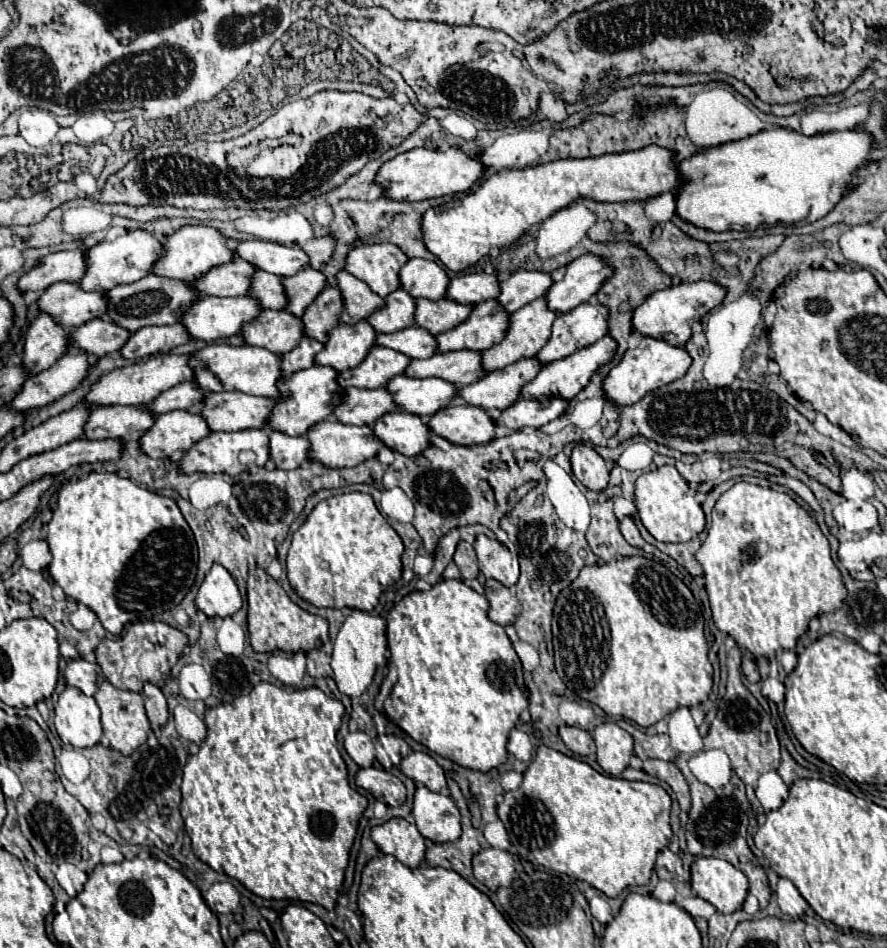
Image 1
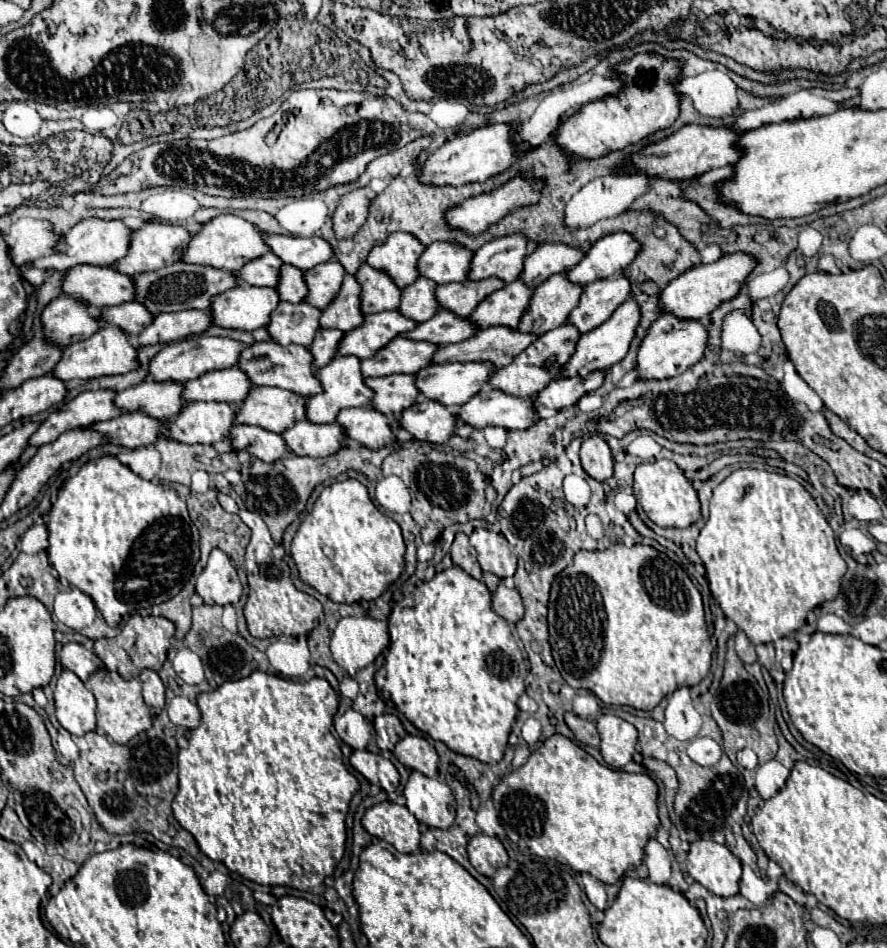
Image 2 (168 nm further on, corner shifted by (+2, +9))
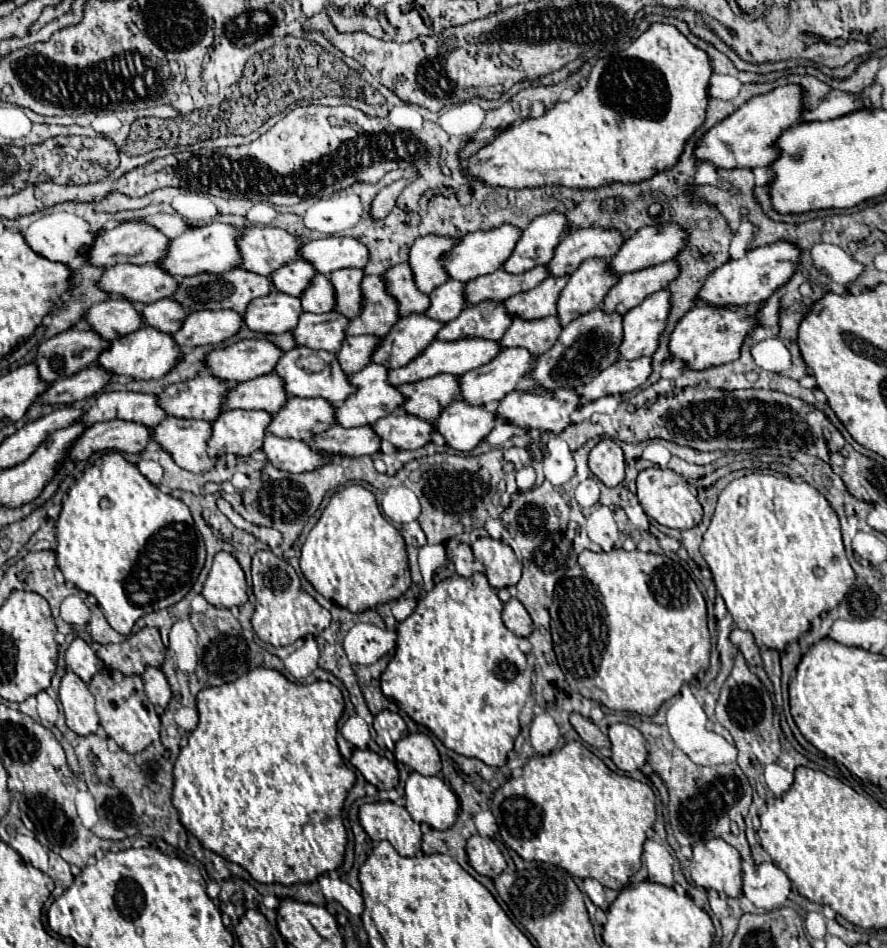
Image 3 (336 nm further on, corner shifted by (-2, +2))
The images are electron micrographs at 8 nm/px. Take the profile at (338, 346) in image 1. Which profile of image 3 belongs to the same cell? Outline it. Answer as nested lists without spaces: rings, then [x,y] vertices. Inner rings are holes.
[[[425,314],[401,318],[375,350],[373,362],[383,364],[389,370],[409,364],[437,338],[437,332],[443,326],[443,322]]]

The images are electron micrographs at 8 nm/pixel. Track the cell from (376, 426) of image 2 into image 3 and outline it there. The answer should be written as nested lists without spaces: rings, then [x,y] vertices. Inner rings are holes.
[[[399,412],[399,416],[391,414],[387,418],[381,418],[373,424],[375,432],[383,438],[393,442],[399,450],[415,450],[431,442],[431,436],[435,434],[435,424],[421,420],[413,414]]]

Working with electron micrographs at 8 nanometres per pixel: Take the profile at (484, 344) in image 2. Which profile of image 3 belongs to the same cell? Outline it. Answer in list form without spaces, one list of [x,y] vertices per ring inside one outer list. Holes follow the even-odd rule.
[[[545,316],[545,318],[537,318],[537,320],[515,318],[511,328],[501,338],[501,346],[503,348],[523,346],[531,354],[541,356],[549,348],[553,348],[561,330],[563,328],[561,328],[561,322],[557,316]]]

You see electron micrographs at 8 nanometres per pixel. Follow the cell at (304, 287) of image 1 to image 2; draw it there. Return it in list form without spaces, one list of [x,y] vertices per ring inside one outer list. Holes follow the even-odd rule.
[[[327,261],[305,271],[305,285],[309,289],[309,297],[305,297],[305,303],[317,309],[325,309],[337,295],[343,283],[343,275],[345,271],[337,261]]]

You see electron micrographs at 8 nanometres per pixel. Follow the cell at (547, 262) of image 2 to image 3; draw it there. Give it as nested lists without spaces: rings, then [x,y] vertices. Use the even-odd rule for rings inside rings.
[[[575,228],[557,246],[553,260],[549,262],[551,276],[573,274],[581,262],[589,258],[609,260],[623,242],[625,236],[615,228]]]

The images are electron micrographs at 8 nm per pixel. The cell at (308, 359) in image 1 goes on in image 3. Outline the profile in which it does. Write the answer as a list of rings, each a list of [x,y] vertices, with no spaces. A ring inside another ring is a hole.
[[[349,336],[337,354],[343,372],[351,376],[365,368],[377,350],[377,344],[381,344],[379,336]]]

